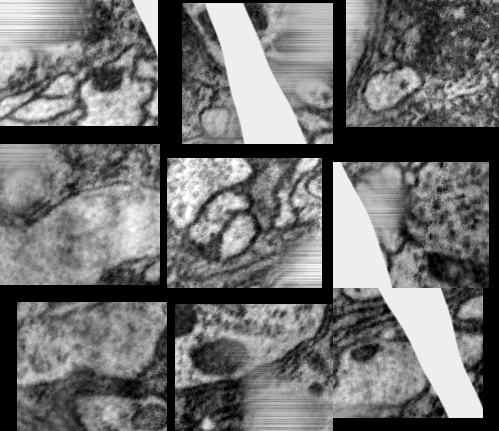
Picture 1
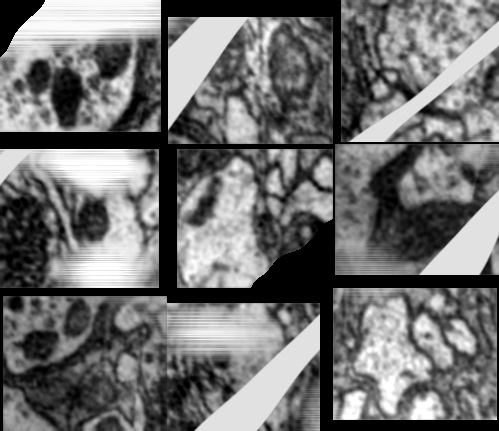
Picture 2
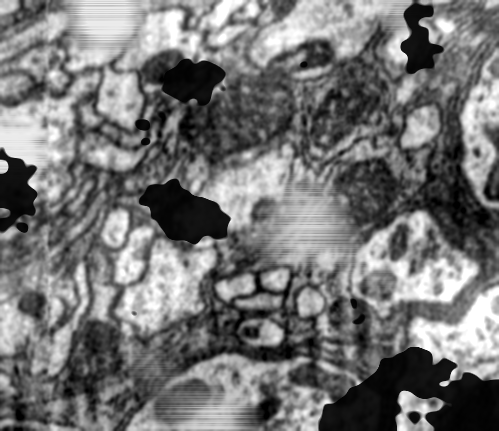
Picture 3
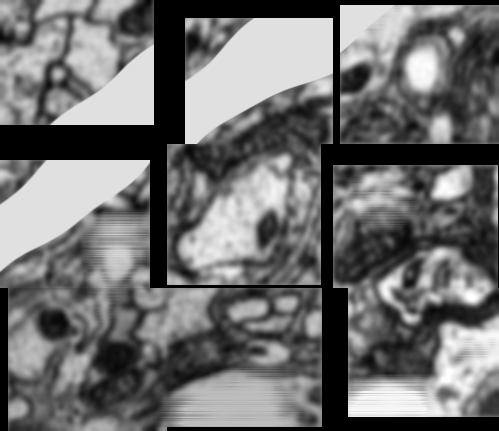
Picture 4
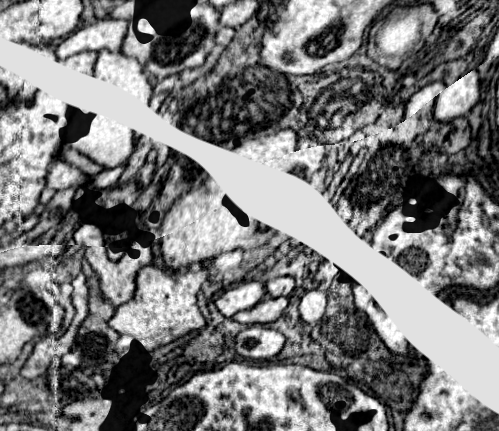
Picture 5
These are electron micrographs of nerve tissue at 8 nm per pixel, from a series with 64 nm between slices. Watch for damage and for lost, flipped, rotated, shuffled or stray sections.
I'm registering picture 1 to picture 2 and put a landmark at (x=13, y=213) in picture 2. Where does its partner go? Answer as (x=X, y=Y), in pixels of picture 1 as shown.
(x=89, y=3)

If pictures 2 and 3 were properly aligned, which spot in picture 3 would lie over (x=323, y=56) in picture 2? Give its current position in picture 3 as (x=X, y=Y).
(x=313, y=88)

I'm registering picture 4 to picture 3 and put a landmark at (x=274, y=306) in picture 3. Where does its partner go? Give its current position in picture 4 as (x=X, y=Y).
(x=283, y=331)

